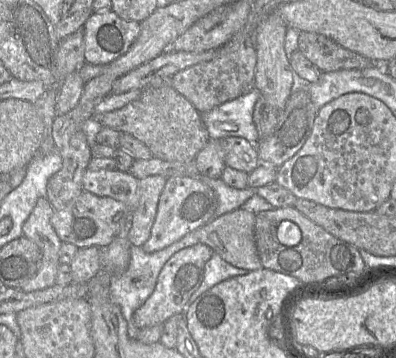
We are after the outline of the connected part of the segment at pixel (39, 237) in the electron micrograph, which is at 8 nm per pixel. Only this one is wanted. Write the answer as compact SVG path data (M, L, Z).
M46 197L39 198L23 224L23 235L34 241L42 252L40 268L34 277L21 286L23 291L40 290L56 284L62 241L51 225L54 211Z

